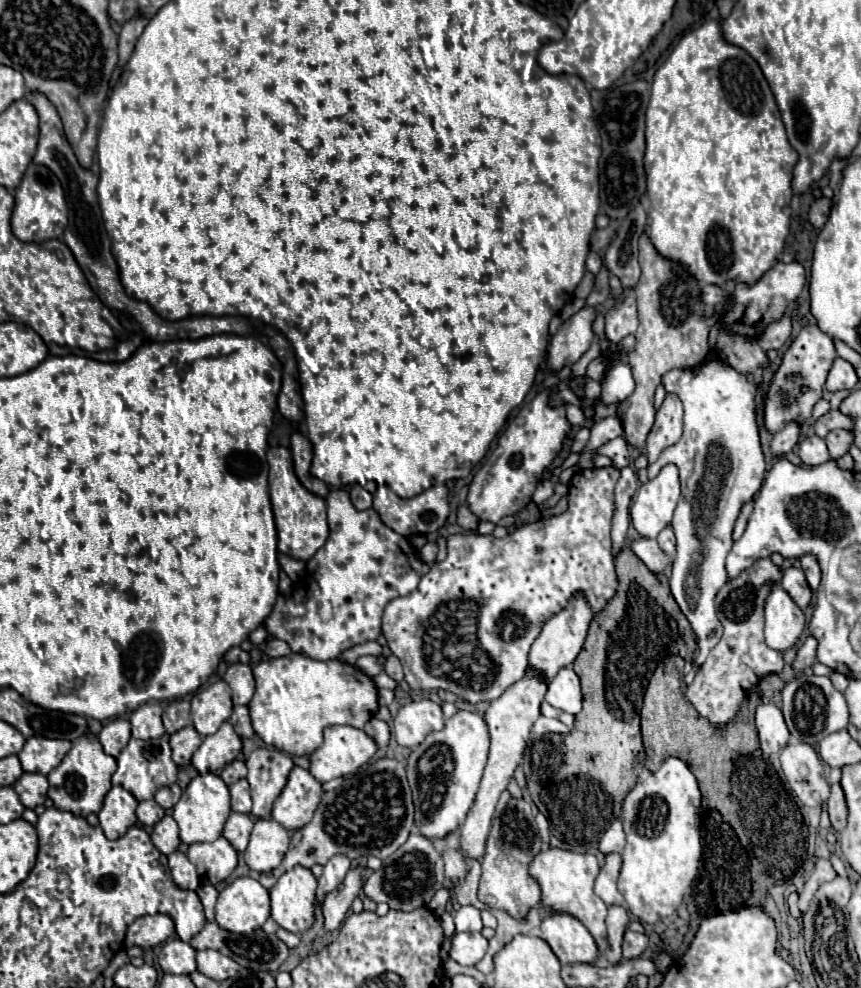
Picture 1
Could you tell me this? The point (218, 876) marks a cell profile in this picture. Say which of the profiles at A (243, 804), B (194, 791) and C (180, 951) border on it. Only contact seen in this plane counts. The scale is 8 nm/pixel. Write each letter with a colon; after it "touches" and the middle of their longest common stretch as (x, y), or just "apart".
A: apart
B: touches (205, 842)
C: apart

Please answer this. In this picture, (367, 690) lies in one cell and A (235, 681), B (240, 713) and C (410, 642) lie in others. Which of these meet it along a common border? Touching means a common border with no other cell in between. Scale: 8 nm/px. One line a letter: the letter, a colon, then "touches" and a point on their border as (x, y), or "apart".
A: touches (254, 683)
B: touches (250, 719)
C: apart

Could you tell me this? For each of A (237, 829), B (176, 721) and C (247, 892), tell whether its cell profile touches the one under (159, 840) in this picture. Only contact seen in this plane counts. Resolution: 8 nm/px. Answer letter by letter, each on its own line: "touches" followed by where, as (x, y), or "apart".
A: apart
B: apart
C: apart

